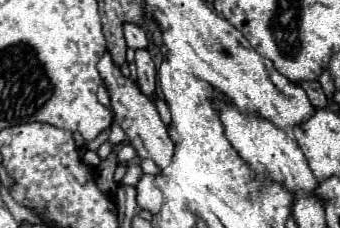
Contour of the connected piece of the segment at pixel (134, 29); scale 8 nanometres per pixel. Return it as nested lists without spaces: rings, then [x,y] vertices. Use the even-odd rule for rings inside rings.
[[[133,22],[125,24],[123,34],[125,34],[127,46],[133,48],[133,50],[137,50],[137,48],[147,48],[147,44],[149,44],[149,42],[147,42],[147,34],[145,34],[145,28],[139,26],[139,24],[133,24]]]

